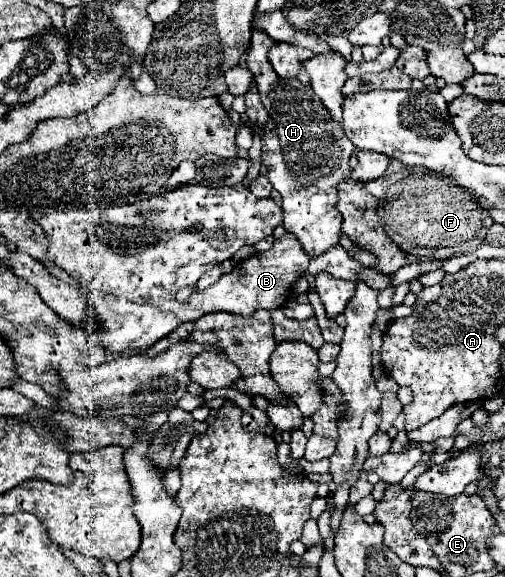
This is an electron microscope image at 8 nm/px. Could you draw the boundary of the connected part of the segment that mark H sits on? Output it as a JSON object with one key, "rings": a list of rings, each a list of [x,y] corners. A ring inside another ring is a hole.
{"rings":[[[254,29],[248,49],[248,69],[254,73],[262,105],[268,111],[268,123],[262,137],[262,163],[268,167],[272,187],[282,195],[284,229],[298,237],[310,259],[338,245],[342,217],[334,209],[338,197],[338,181],[350,175],[348,159],[354,153],[354,143],[344,135],[342,125],[332,121],[328,109],[316,97],[310,85],[300,81],[282,81],[270,61],[268,51],[274,41]]]}

